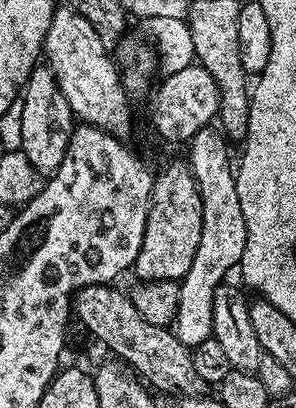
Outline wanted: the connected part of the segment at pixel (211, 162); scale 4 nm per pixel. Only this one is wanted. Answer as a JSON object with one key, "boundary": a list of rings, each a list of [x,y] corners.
{"boundary":[[[215,127],[197,131],[197,135],[193,135],[186,146],[185,160],[191,167],[191,174],[201,195],[201,243],[197,243],[197,255],[193,255],[193,264],[189,271],[179,281],[173,332],[175,338],[188,347],[211,336],[213,295],[217,287],[228,280],[227,272],[242,262],[245,251],[245,215],[241,215],[241,199],[237,199],[233,157],[231,161],[231,153],[227,148],[227,138]]]}

